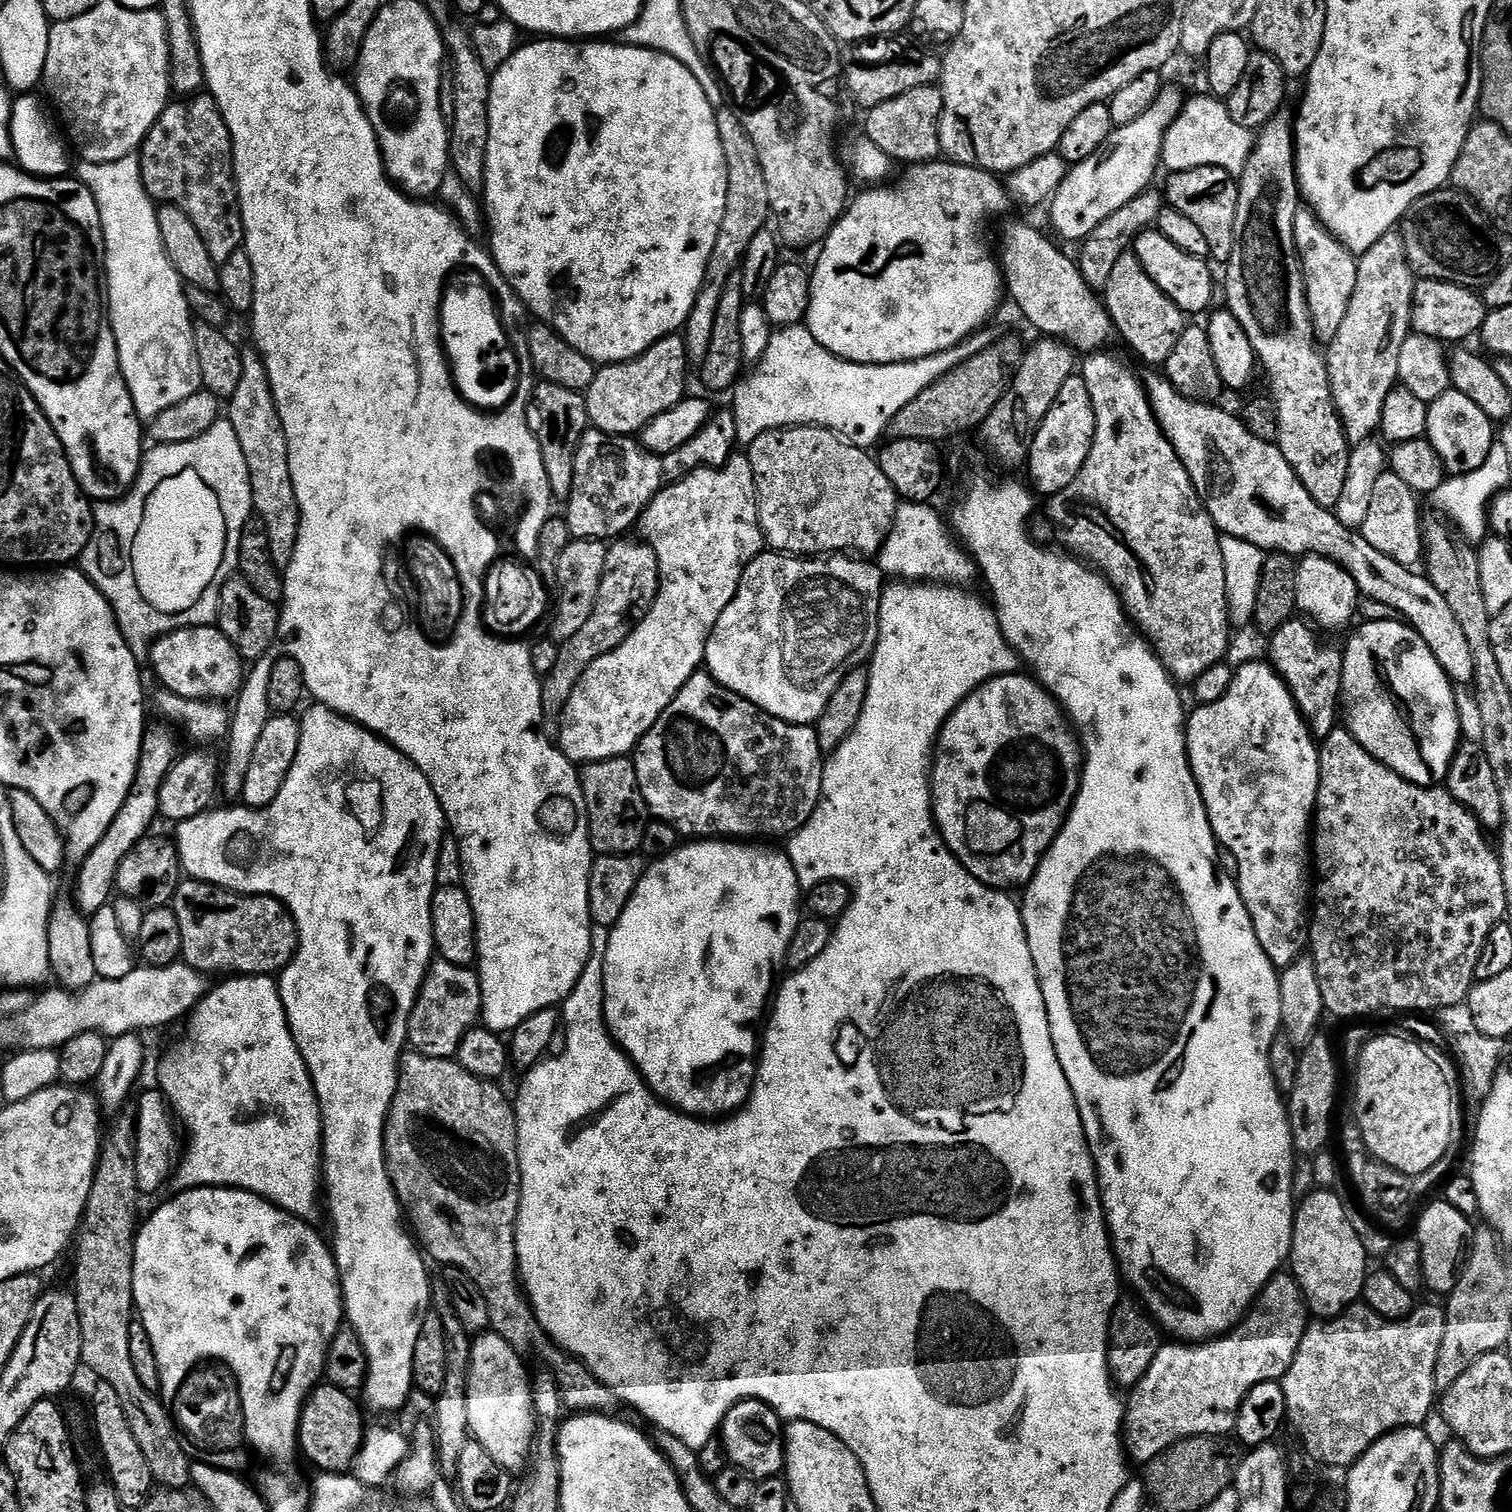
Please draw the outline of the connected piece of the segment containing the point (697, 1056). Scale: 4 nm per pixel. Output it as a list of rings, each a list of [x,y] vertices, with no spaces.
[[[696,838],[691,842],[681,843],[673,852],[667,852],[666,855],[653,859],[645,867],[644,877],[638,882],[618,922],[613,924],[607,933],[608,945],[604,948],[604,964],[602,963],[604,1027],[608,1029],[608,1035],[618,1045],[620,1051],[632,1061],[633,1068],[640,1073],[641,1080],[648,1085],[652,1095],[669,1108],[686,1116],[724,1118],[743,1108],[747,1102],[752,1092],[758,1060],[758,1032],[752,1029],[752,1023],[760,1015],[763,1017],[769,1007],[770,997],[774,992],[772,971],[776,968],[776,960],[778,964],[778,953],[787,945],[802,919],[802,912],[798,907],[802,889],[796,882],[796,869],[783,851],[780,853],[772,848],[759,848],[756,844],[759,843],[729,842],[724,838]]]

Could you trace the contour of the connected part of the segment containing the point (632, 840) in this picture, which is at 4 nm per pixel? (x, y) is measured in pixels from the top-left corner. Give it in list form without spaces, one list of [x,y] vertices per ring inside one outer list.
[[[619,756],[613,760],[599,760],[593,764],[583,765],[582,771],[584,772],[580,776],[580,788],[584,791],[584,808],[588,811],[588,836],[586,835],[587,843],[591,844],[593,853],[602,856],[630,856],[640,852],[640,843],[642,842],[642,834],[644,833],[644,824],[642,819],[640,820],[641,809],[638,807],[638,789],[636,786],[636,766],[635,763],[628,756]]]

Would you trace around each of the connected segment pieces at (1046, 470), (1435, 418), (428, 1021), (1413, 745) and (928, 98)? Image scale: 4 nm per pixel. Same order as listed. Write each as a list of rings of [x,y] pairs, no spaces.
[[[1073,374],[1062,386],[1046,418],[1038,425],[1030,437],[1026,469],[1032,479],[1031,487],[1044,495],[1044,498],[1056,496],[1082,470],[1086,458],[1092,449],[1092,439],[1096,433],[1096,419],[1090,402],[1090,396],[1079,375]]]
[[[1449,390],[1441,394],[1437,400],[1428,404],[1428,430],[1426,438],[1432,443],[1438,458],[1444,463],[1445,473],[1461,476],[1470,470],[1478,470],[1478,466],[1482,466],[1482,462],[1486,462],[1490,450],[1494,447],[1494,421],[1477,404],[1470,402],[1470,398],[1466,394]]]
[[[436,962],[429,967],[416,1004],[408,1016],[408,1039],[417,1053],[435,1060],[455,1057],[462,1038],[477,1023],[480,1011],[480,978],[471,967]]]
[[[1396,618],[1388,619],[1392,620],[1372,620],[1362,625],[1349,638],[1348,645],[1343,645],[1344,673],[1340,687],[1342,708],[1348,711],[1346,728],[1374,759],[1381,760],[1403,780],[1409,780],[1420,788],[1440,786],[1447,781],[1452,758],[1461,747],[1460,712],[1456,709],[1456,696],[1452,693],[1454,684],[1411,624]]]
[[[936,86],[915,88],[882,106],[867,109],[864,132],[867,143],[882,150],[893,162],[905,160],[905,165],[932,162],[941,155],[940,133],[940,90]]]

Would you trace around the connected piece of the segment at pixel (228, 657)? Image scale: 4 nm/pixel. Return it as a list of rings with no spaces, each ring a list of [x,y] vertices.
[[[189,626],[166,632],[152,641],[150,651],[148,660],[152,663],[153,674],[173,692],[173,697],[181,700],[224,702],[227,696],[237,695],[245,679],[246,668],[239,651],[216,626]]]

